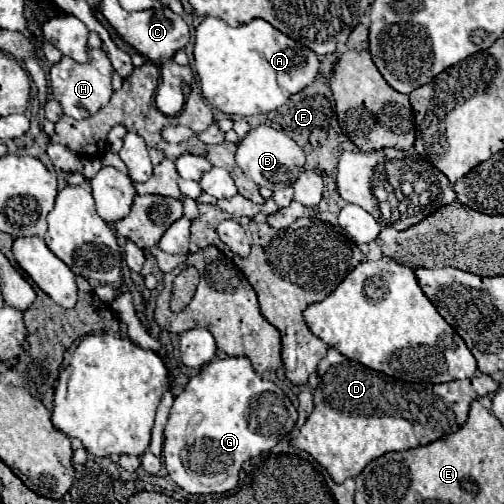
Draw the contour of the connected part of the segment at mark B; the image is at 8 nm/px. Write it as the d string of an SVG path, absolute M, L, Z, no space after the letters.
M259 125L259 127L251 129L245 139L241 139L241 143L237 147L237 153L235 153L235 161L237 161L239 169L249 179L253 179L259 187L267 187L271 191L277 191L277 189L293 185L297 181L297 177L303 173L305 153L283 131L275 131L269 125Z

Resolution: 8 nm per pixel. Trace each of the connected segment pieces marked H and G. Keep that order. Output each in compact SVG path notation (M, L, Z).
M89 49L89 55L91 55L91 61L87 65L81 65L81 63L75 63L73 59L69 59L69 57L63 57L49 71L53 97L61 103L63 113L77 119L77 121L95 115L103 105L109 103L109 99L113 95L111 77L113 77L115 69L113 69L109 57L107 57L107 53L103 49Z
M247 357L213 359L175 397L165 427L165 467L187 493L231 491L237 487L241 465L275 447L295 423L297 409L289 397L275 383L263 381Z

